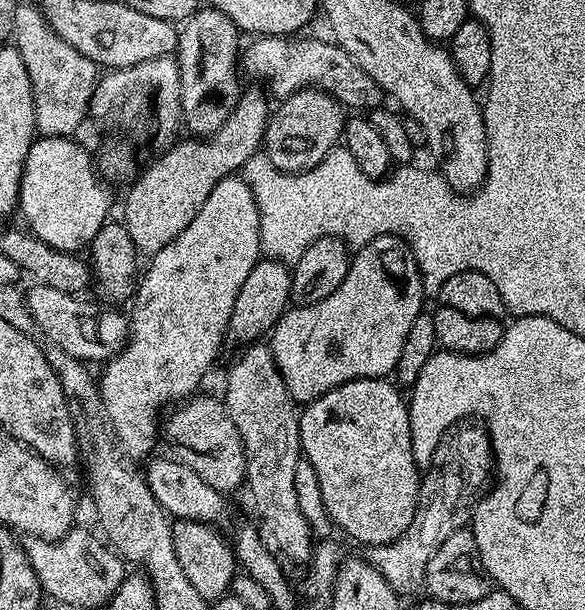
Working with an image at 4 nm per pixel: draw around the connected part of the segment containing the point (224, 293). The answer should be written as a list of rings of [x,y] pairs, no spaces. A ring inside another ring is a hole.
[[[239,176],[222,178],[189,228],[150,255],[135,288],[135,307],[129,310],[127,343],[97,378],[124,459],[146,459],[160,437],[164,411],[198,391],[228,337],[237,292],[260,258],[257,204]]]

